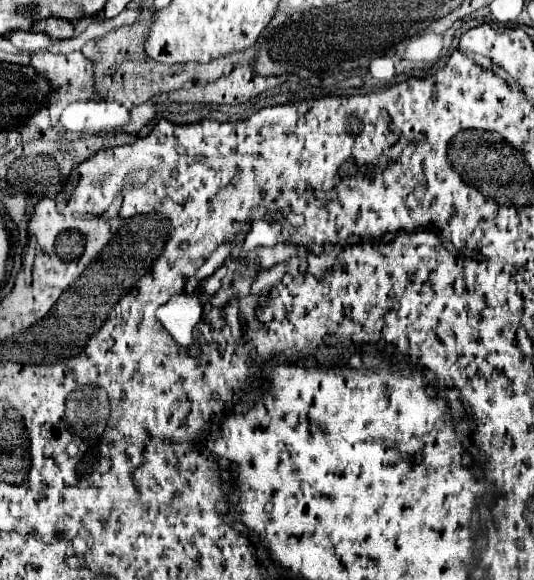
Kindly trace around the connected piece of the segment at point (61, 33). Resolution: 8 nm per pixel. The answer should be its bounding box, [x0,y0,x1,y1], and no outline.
[31,17,73,39]

